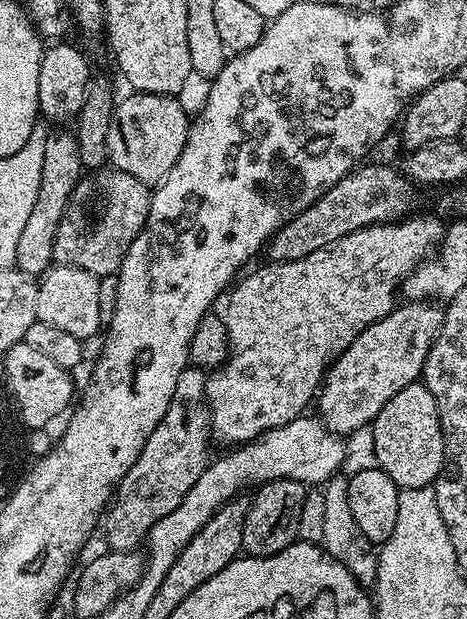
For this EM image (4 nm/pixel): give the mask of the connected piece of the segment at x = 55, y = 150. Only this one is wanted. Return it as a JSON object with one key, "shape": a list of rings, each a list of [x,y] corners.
{"shape":[[[56,129],[46,141],[46,153],[42,153],[42,177],[38,187],[38,201],[34,201],[34,209],[22,229],[22,237],[18,239],[18,257],[16,267],[22,273],[33,277],[43,276],[54,260],[54,237],[58,233],[58,221],[62,221],[62,213],[66,213],[66,205],[82,178],[80,165],[80,149],[75,134],[68,129]]]}

